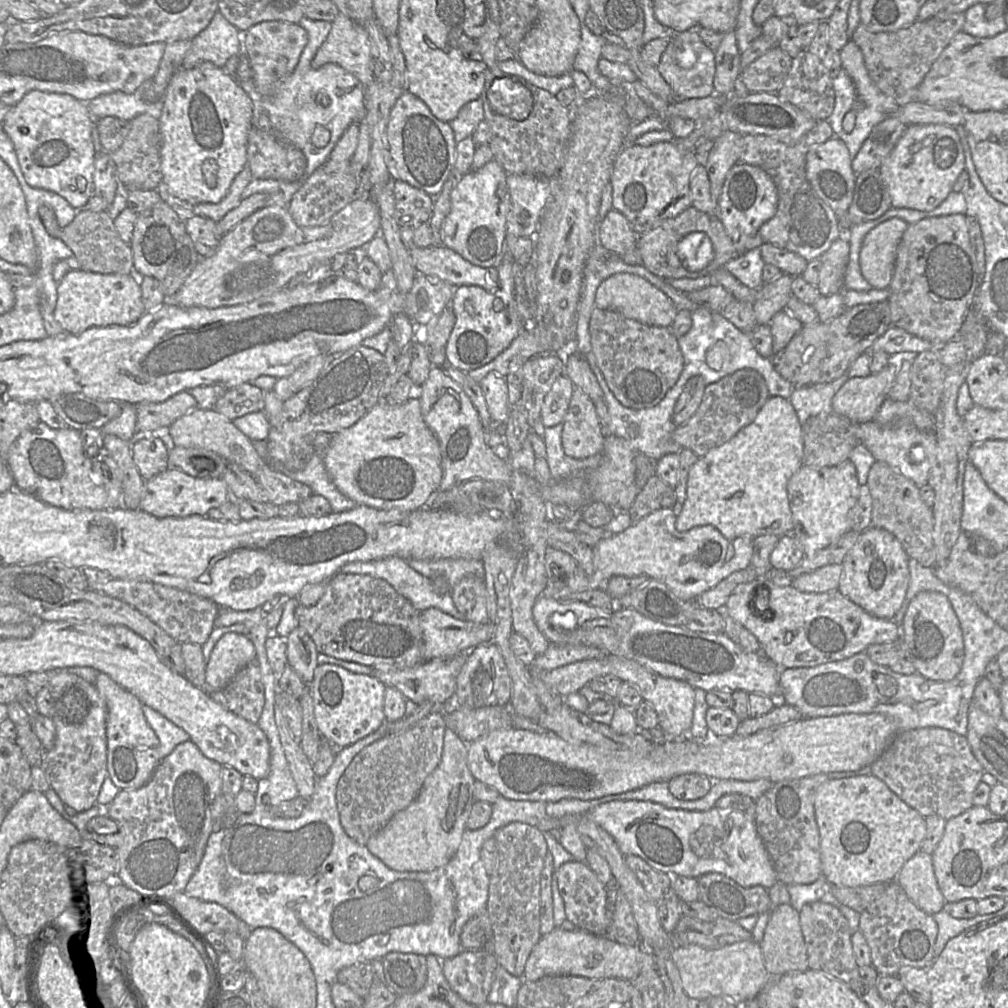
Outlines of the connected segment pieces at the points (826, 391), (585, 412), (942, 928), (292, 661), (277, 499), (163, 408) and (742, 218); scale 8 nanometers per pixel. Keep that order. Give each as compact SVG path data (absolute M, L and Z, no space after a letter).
M846 372L831 382L794 386L789 401L795 409L801 427L811 416L833 412L832 398L847 379Z
M575 387L562 422L562 446L569 457L584 459L603 450L604 436L590 397Z
M941 910L940 912L932 915L934 921L938 927L938 933L934 944L934 957L935 959L941 954L946 943L962 933L964 930L969 929L977 924L992 920L997 912L980 915L977 914L975 917L970 919L954 918L947 912Z
M296 627L286 638L288 665L309 685L317 668L318 651L312 638L302 627Z
M267 463L258 470L254 478L266 491L269 502L276 506L300 503L313 494L309 486L275 470Z
M187 390L178 392L158 403L137 405L136 431L138 437L148 433L162 433L179 417L197 408L197 401Z
M735 163L728 171L718 200L718 217L739 251L745 253L745 243L771 219L778 205L778 193L771 177L760 167Z

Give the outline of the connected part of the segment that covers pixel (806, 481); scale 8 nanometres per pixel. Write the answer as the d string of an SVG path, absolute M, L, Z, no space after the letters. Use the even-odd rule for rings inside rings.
M849 459L830 467L802 465L790 477L787 492L794 522L791 534L801 544L804 556L829 546L851 529L851 513L859 488L856 468Z

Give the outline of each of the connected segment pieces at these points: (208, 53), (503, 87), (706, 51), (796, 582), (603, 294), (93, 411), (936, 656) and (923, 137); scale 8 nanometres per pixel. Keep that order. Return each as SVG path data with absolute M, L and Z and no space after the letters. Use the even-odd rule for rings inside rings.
M217 11L208 26L191 39L182 68L192 69L203 62L224 68L230 57L244 53L244 33Z
M509 75L493 81L488 100L494 112L515 120L525 119L533 107L530 90L519 79Z
M697 29L685 30L673 34L656 68L670 85L676 99L703 98L714 92L714 58L714 51L704 44Z
M830 564L804 573L791 581L791 586L805 593L824 593L838 588L843 568Z
M628 272L613 274L599 285L595 295L595 306L617 311L626 318L647 325L665 328L671 327L678 311L673 301L664 292L643 277Z
M62 393L49 400L56 413L68 427L78 431L86 428L101 429L121 412L121 403L100 401L82 393Z
M922 591L910 601L900 625L908 659L923 677L934 681L952 680L964 660L963 634L949 599L938 592Z
M942 124L907 126L896 145L879 167L892 208L932 211L952 192L959 175L965 169L965 156L954 127Z

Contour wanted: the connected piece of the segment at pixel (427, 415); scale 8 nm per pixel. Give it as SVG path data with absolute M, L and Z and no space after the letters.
M432 365L421 385L421 412L426 425L436 436L442 456L442 479L439 491L447 491L461 482L472 479L500 482L510 488L513 467L500 459L487 445L486 430L472 401L446 372Z

